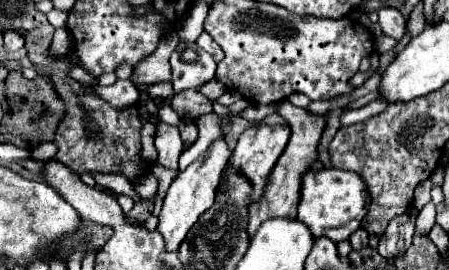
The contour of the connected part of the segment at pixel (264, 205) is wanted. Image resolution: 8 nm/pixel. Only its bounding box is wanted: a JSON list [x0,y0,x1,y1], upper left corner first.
[249,102,325,236]

